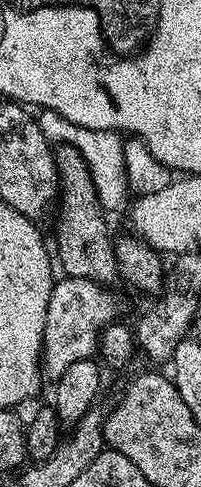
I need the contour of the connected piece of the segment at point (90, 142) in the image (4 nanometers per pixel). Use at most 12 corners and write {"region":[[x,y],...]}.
{"region":[[43,110],[38,128],[74,147],[90,170],[102,210],[125,212],[123,136],[78,127]]}

